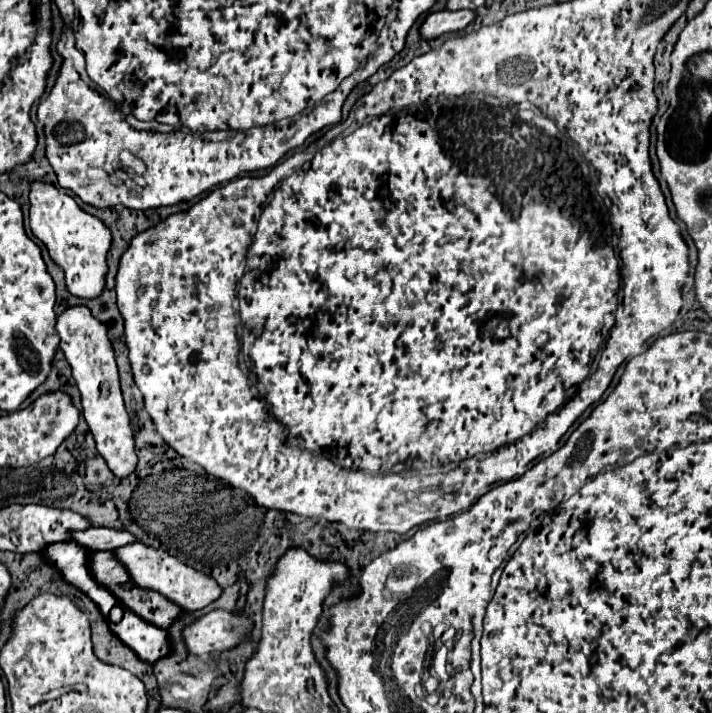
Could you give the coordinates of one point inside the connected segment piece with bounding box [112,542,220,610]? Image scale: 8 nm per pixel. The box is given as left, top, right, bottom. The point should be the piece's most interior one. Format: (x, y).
(152, 569)

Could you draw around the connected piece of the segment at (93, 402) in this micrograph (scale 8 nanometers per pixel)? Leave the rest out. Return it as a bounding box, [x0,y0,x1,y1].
[56,306,136,476]

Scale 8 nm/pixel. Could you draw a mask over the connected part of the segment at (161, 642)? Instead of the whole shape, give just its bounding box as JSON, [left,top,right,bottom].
[110,610,168,664]

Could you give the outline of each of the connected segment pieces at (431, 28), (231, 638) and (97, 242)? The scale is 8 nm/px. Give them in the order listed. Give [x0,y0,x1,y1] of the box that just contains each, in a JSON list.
[[420,10,476,40],[182,610,250,656],[30,182,112,298]]

